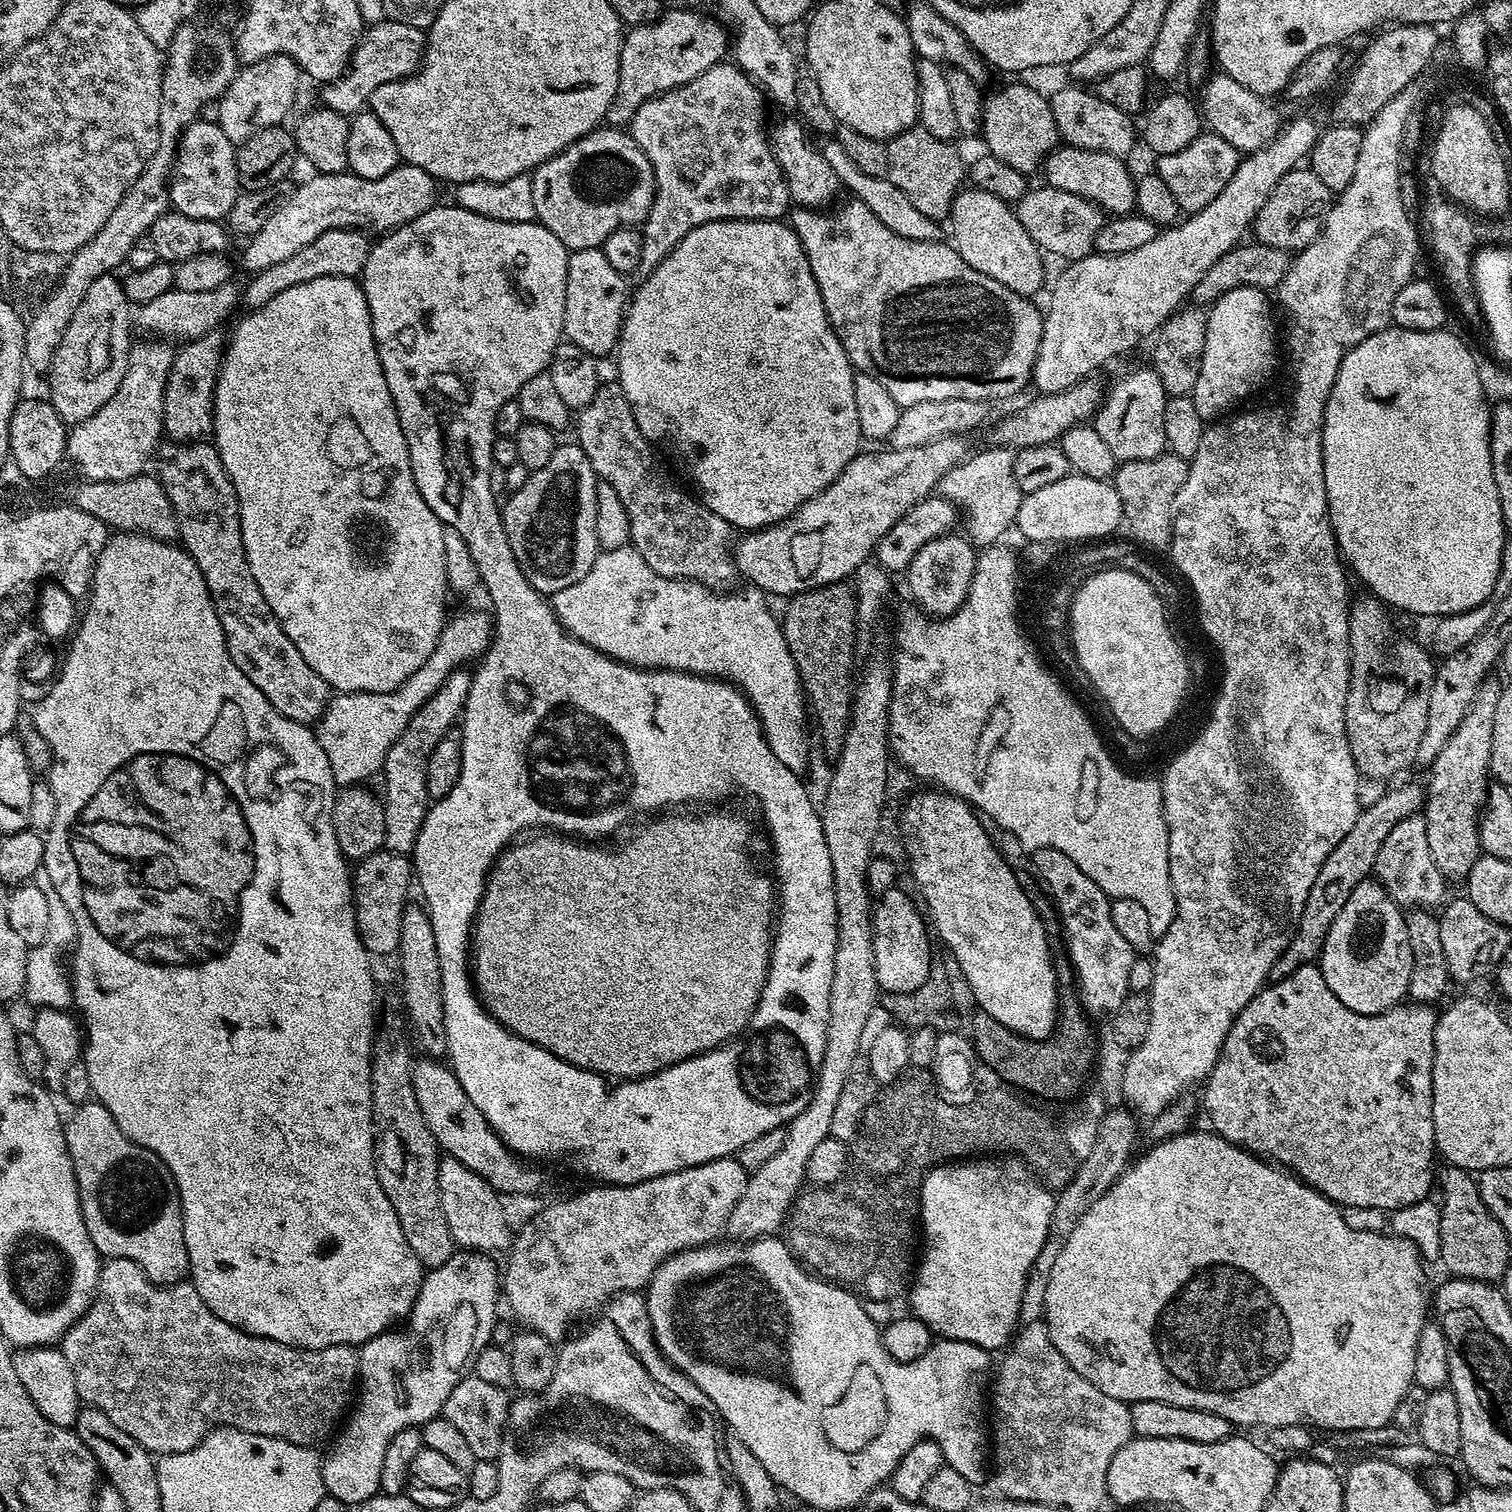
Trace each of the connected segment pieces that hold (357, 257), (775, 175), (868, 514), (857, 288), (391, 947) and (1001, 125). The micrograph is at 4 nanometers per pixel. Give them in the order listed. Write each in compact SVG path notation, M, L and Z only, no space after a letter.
M349 229L326 230L309 245L302 247L290 258L275 263L262 271L255 273L248 285L242 288L242 304L245 309L255 310L266 306L275 296L282 294L282 290L290 290L290 286L302 286L302 282L314 282L314 278L327 276L359 277L366 266L366 258L370 247L370 240L363 231Z
M721 62L698 74L698 78L659 96L651 96L638 106L630 135L646 158L650 158L656 175L656 197L642 225L641 273L653 272L690 230L703 224L715 220L780 220L789 215L788 184L776 161L770 132L764 129L764 98L760 84L747 72L735 63Z
M936 440L926 446L892 448L888 452L861 451L844 467L842 474L826 486L826 490L810 498L797 512L791 512L777 524L741 535L744 537L741 540L739 537L734 544L737 573L741 577L744 575L751 587L759 588L772 598L791 598L815 588L825 588L827 584L847 581L851 572L859 573L859 568L870 560L882 534L886 534L886 530L890 530L890 526L894 526L894 522L905 516L919 500L933 495L940 477L958 463L958 456L952 453L950 445L948 440Z
M859 202L851 203L832 213L828 213L828 210L797 207L791 213L790 227L796 231L797 238L802 242L804 253L810 262L810 270L814 274L814 282L818 282L818 290L822 294L822 302L830 326L838 342L842 342L853 369L857 373L882 382L882 386L886 386L886 394L890 394L890 398L894 398L894 402L901 408L914 406L914 402L946 398L974 398L995 402L995 400L1004 400L1007 396L1016 396L1024 387L1029 387L1038 346L1042 342L1044 317L1041 309L1036 309L1029 297L1014 294L1014 290L1006 290L1002 282L994 282L994 278L986 278L986 274L978 274L974 266L966 266L966 262L962 262L962 258L951 243L940 240L918 242L910 238L902 238L894 234L894 230L886 230L886 226L882 226L882 222L874 218L870 206Z
M381 850L370 854L366 859L359 861L351 873L352 878L352 905L356 907L356 929L360 935L362 946L373 957L388 956L400 947L402 934L402 914L404 905L409 903L408 887L414 884L414 865L405 853Z
M1008 84L985 99L983 136L991 156L1002 158L1006 166L1014 166L1014 170L1025 174L1031 174L1035 168L1037 171L1048 153L1055 152L1061 143L1049 97L1028 84Z

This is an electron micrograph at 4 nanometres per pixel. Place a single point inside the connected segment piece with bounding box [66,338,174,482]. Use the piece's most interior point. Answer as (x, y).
(115, 443)

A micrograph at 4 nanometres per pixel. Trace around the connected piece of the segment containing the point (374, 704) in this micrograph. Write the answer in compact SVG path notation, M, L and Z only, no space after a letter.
M464 612L445 623L430 658L426 658L426 662L422 662L422 666L418 666L418 670L414 670L414 674L393 692L342 692L328 700L314 724L314 731L322 750L326 750L337 785L356 786L368 782L375 772L377 775L383 769L390 746L394 746L402 730L406 730L413 714L453 672L468 666L464 664L472 659L483 657L494 635L493 617L485 612Z

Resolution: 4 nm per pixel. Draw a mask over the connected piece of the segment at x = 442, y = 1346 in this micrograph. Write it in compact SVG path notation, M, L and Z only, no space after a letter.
M480 1250L453 1251L446 1263L431 1269L421 1279L420 1292L406 1317L405 1328L401 1332L386 1331L359 1345L360 1374L356 1409L354 1404L352 1417L351 1412L347 1417L348 1425L346 1420L335 1433L331 1441L332 1449L328 1457L325 1455L322 1460L327 1495L349 1506L361 1504L377 1495L380 1492L382 1461L386 1459L386 1446L390 1446L390 1438L402 1430L420 1428L428 1420L437 1419L444 1411L446 1398L450 1398L450 1390L454 1390L454 1386L458 1386L464 1376L473 1375L478 1361L485 1355L484 1347L492 1340L492 1331L496 1328L496 1299L499 1301L502 1296L501 1269L498 1264L496 1268L495 1262L488 1256L491 1255Z

